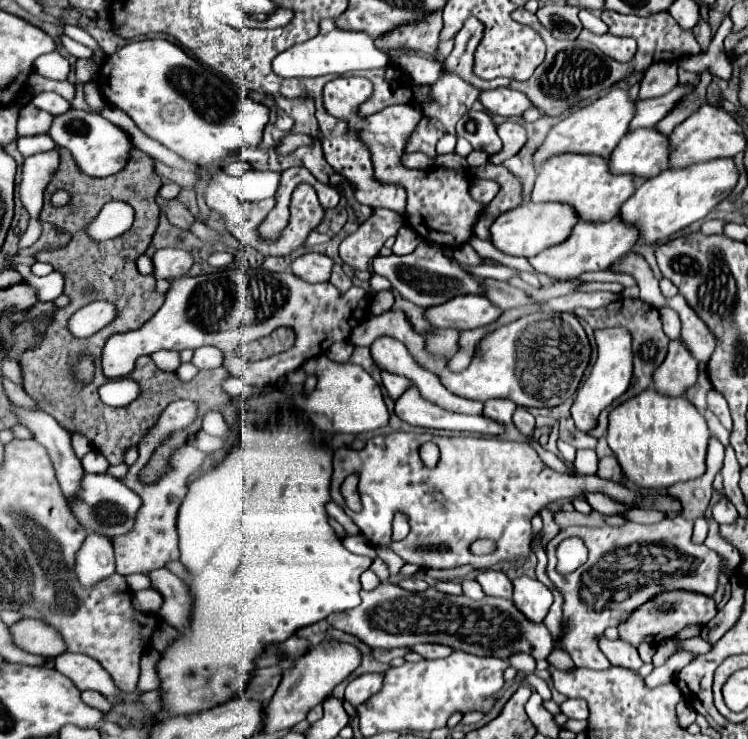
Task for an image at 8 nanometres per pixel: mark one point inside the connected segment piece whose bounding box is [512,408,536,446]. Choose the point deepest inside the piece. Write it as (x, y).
(523, 420)

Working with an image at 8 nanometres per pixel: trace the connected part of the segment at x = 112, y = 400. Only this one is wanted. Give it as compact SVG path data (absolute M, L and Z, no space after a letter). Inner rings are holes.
M122 378L122 380L108 380L102 388L100 388L100 398L102 402L113 407L128 406L138 396L138 384L130 378Z

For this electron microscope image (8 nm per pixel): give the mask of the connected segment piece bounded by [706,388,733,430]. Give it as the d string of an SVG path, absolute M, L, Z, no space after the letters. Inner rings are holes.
M712 388L708 394L706 394L706 400L708 400L708 408L718 416L718 420L724 424L724 428L732 428L732 418L730 418L730 412L728 412L728 404L724 400L724 396Z

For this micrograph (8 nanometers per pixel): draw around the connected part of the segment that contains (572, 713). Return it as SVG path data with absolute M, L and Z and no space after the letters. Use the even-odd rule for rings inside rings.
M576 698L576 700L566 700L562 702L562 712L568 716L568 718L578 718L578 720L584 720L584 712L588 714L588 706L582 698Z

